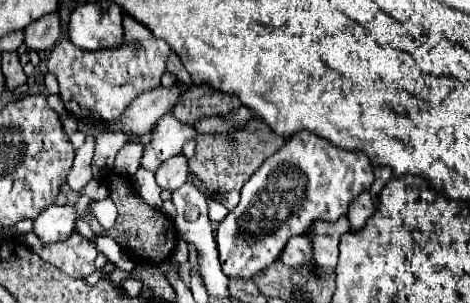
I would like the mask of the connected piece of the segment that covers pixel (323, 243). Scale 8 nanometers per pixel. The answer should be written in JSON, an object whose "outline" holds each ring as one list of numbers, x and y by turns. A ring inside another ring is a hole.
{"outline":[[346,216,338,218,336,222,316,220,306,234,312,244,312,258,314,264,324,268,336,268,338,262,338,244,340,236,350,230,350,220]]}

